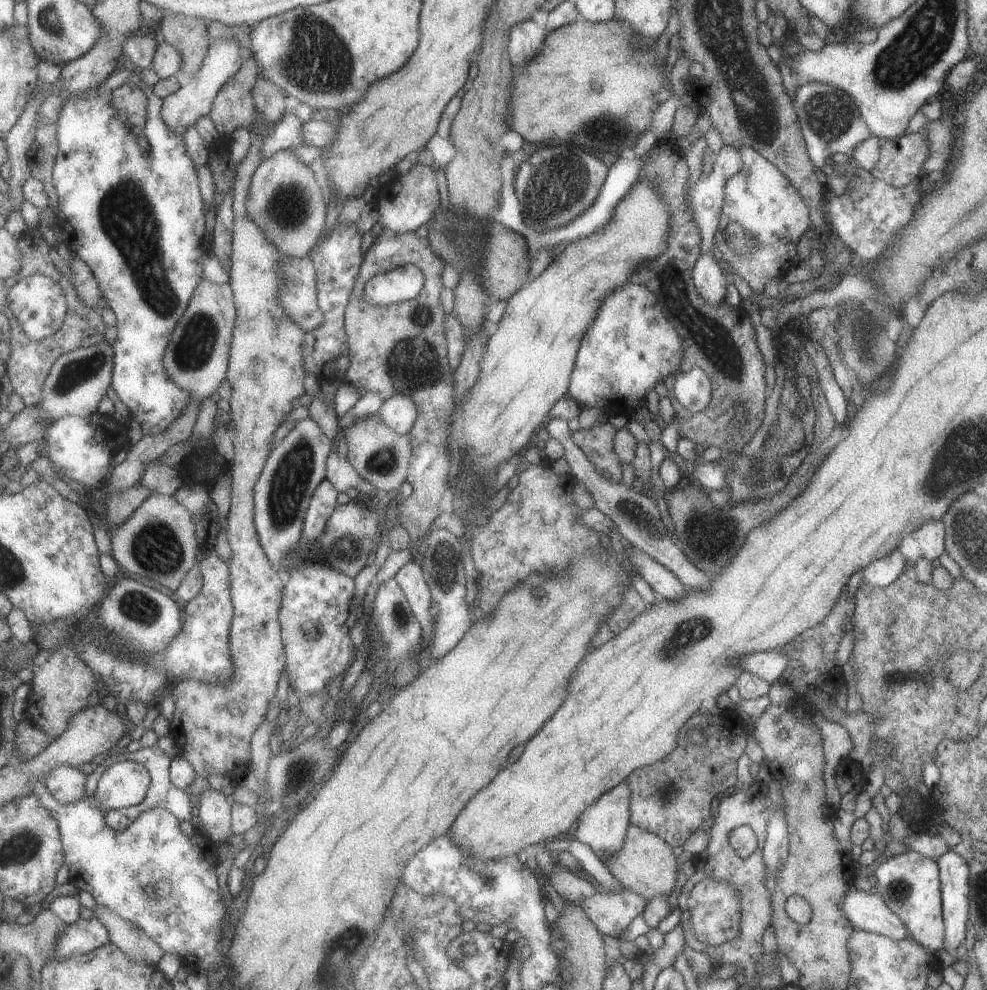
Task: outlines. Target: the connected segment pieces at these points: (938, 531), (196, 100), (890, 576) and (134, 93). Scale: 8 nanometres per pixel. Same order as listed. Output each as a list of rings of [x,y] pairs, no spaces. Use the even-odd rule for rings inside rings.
[[[928,520],[922,522],[918,529],[910,532],[913,540],[922,552],[921,556],[935,563],[938,556],[944,552],[944,524],[941,520]]]
[[[212,38],[204,65],[194,74],[191,82],[164,99],[163,120],[171,127],[171,130],[183,135],[187,132],[187,128],[191,125],[195,126],[201,117],[210,116],[219,91],[227,84],[231,76],[238,73],[244,59],[245,53],[235,40]]]
[[[893,549],[885,556],[870,562],[863,569],[861,581],[874,587],[887,586],[903,572],[905,564],[906,558],[898,549]]]
[[[127,83],[119,87],[114,94],[114,105],[120,115],[139,134],[140,143],[146,149],[146,121],[148,120],[149,99],[145,90],[138,84]]]

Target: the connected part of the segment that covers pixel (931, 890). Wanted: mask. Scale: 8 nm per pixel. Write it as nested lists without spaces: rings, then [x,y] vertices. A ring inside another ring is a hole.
[[[907,850],[879,863],[874,872],[877,879],[874,891],[883,899],[885,906],[899,917],[908,936],[933,953],[945,949],[937,863],[918,852]]]

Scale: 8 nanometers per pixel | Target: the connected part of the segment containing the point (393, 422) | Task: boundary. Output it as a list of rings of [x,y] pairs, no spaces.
[[[395,393],[383,403],[379,415],[397,432],[409,435],[419,418],[418,410],[413,398],[403,393]]]

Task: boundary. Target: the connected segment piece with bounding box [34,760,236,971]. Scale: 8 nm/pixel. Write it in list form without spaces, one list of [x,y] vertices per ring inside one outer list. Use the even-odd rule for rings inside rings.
[[[120,760],[119,764],[111,764],[103,771],[97,780],[97,792],[92,797],[86,795],[75,803],[63,804],[43,781],[35,783],[34,794],[60,822],[66,864],[69,866],[70,878],[76,885],[85,887],[97,904],[106,906],[140,926],[163,947],[165,953],[184,956],[183,964],[199,968],[200,971],[211,970],[215,964],[227,962],[224,946],[230,941],[236,918],[231,908],[225,909],[221,898],[217,878],[217,866],[221,860],[217,852],[218,845],[201,832],[195,832],[190,838],[185,836],[179,828],[182,820],[167,809],[149,809],[122,831],[111,828],[106,821],[106,810],[122,809],[143,801],[151,778],[151,773],[143,763]]]

